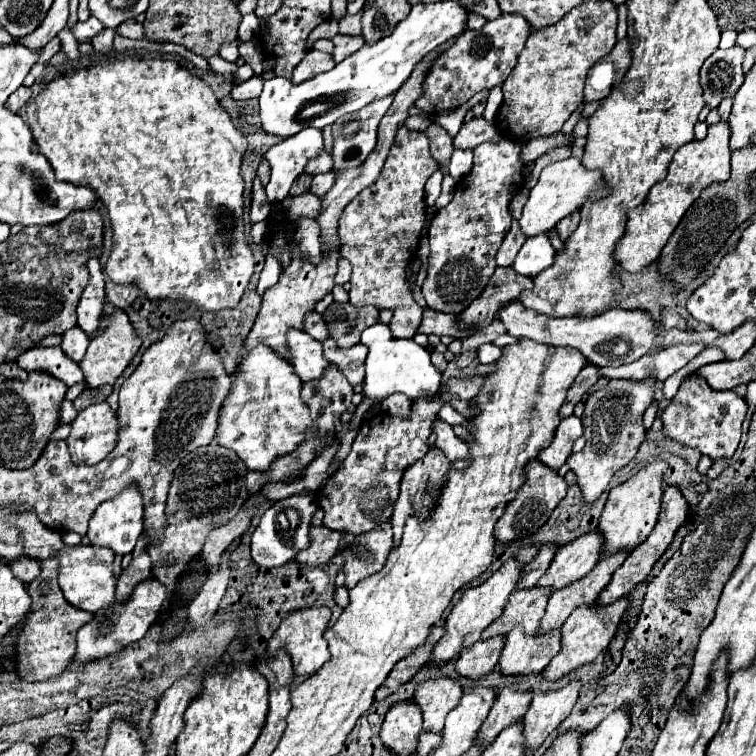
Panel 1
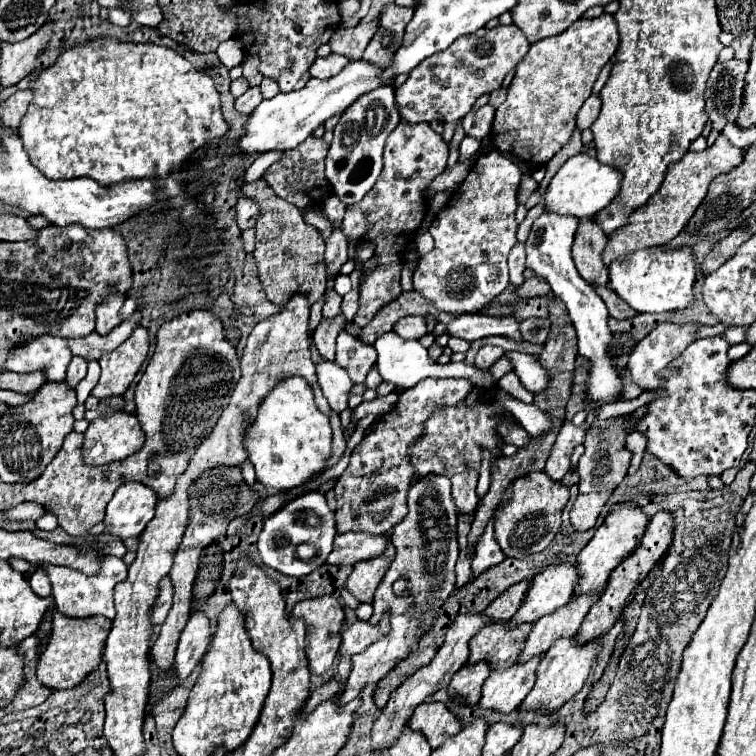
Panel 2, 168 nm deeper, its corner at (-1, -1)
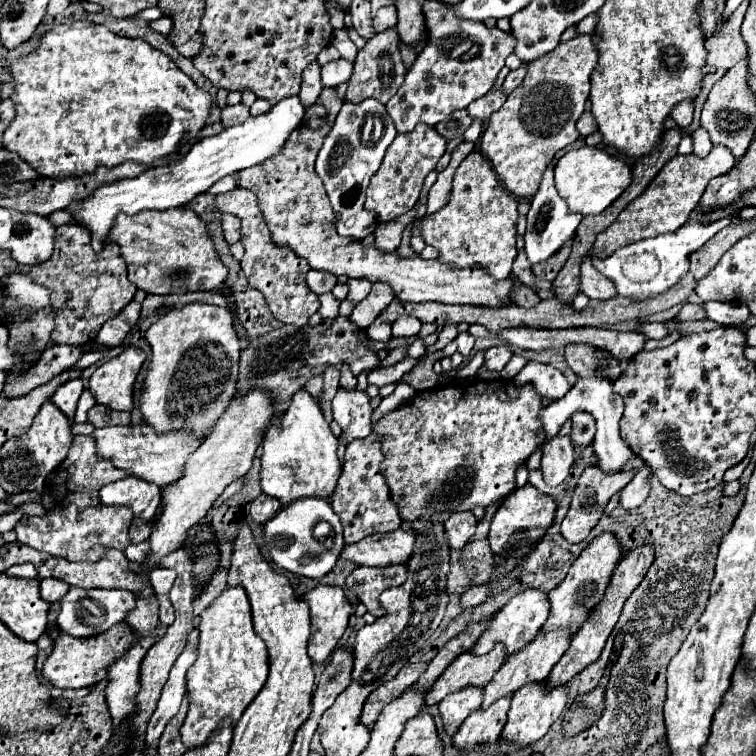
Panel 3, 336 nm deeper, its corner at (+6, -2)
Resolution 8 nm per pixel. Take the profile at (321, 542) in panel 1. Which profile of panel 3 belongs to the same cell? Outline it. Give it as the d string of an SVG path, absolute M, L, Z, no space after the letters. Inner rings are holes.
M402 525L396 531L368 535L360 543L346 545L340 557L354 561L356 565L368 567L388 567L396 563L408 563L408 555L412 555L414 541L416 533L408 525Z

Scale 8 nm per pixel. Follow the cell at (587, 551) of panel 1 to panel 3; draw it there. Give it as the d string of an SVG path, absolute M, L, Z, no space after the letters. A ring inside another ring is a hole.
M538 589L520 591L518 595L514 595L514 599L502 611L498 611L492 617L492 621L488 623L488 627L484 629L484 633L476 641L472 653L474 655L484 655L484 653L492 651L492 647L496 643L502 643L504 649L506 649L506 657L508 655L514 655L514 651L524 649L538 635L538 631L542 629L542 625L548 619L548 613L550 613L550 603L548 603L548 595L546 593L542 593Z

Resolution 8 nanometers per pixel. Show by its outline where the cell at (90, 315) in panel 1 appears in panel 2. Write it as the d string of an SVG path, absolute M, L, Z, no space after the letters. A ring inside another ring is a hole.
M107 286L107 296L103 298L103 302L99 302L99 306L95 308L95 332L105 336L109 334L117 324L121 324L119 318L119 308L123 306L125 296L119 294L119 290L115 290L113 286Z

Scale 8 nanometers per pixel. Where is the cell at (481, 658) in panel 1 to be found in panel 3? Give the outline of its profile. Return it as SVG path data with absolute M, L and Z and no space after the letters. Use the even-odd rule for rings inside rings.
M466 687L462 691L450 693L440 705L440 717L442 717L442 725L446 729L448 735L454 735L460 729L460 723L464 723L464 719L472 713L478 711L482 705L482 689L480 687Z

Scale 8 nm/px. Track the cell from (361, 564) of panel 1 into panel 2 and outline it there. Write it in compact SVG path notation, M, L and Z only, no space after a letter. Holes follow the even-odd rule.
M387 542L387 550L385 550L383 556L369 558L367 562L353 564L353 572L347 578L345 588L355 598L359 598L359 602L371 604L373 602L373 594L375 594L375 588L379 586L379 582L381 582L383 574L387 572L387 568L389 568L389 564L391 564L393 558L395 558L395 548L393 548L391 542Z

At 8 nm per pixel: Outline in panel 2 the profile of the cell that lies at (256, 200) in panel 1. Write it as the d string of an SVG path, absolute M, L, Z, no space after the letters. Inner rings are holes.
M239 198L237 202L237 222L241 230L255 228L255 222L259 218L259 204L251 202L251 198Z

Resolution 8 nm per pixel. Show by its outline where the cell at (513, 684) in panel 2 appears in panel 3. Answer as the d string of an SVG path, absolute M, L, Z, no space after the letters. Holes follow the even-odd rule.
M502 697L488 709L472 713L464 721L460 731L452 737L452 745L458 749L474 749L478 745L494 743L504 729L508 707L510 707L510 697Z

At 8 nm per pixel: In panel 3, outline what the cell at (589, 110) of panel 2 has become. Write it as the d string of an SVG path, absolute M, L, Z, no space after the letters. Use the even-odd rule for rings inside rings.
M584 111L584 113L582 113L582 117L578 119L576 127L578 127L578 131L580 131L580 135L582 135L582 137L588 137L590 133L598 131L596 121L594 121L594 115L592 115L590 111Z

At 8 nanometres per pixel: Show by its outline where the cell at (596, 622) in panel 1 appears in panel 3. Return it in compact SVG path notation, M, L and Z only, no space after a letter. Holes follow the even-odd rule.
M530 683L514 693L510 711L508 711L508 723L502 729L504 741L514 743L520 749L528 747L528 745L536 743L538 739L542 739L546 735L546 731L552 727L552 723L562 715L564 707L566 707L566 699L568 699L566 697L568 687L556 687L552 693L544 693L544 689L546 689L546 683Z

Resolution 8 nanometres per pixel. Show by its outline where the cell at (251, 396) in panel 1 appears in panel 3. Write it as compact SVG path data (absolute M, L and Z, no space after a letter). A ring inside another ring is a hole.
M298 391L292 397L290 409L280 417L280 423L282 427L268 427L262 443L262 491L282 501L284 507L302 497L330 499L340 475L340 459L336 455L338 439L332 435L312 395Z

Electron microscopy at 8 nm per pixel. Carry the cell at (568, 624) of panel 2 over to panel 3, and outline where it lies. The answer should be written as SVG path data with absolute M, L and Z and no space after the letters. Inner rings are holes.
M562 629L562 631L552 631L552 633L538 633L536 639L522 651L518 651L516 655L508 657L506 663L496 671L496 675L492 677L492 681L484 687L484 701L482 707L492 705L496 699L502 699L504 695L514 695L516 689L528 685L528 683L544 683L546 677L550 675L552 667L560 661L560 657L564 655L564 651L570 647L570 631Z

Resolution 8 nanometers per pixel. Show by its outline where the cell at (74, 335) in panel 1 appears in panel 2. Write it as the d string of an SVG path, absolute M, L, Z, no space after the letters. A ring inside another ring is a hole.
M73 356L71 362L69 362L69 368L67 368L67 384L71 388L77 386L77 382L87 374L87 360L81 358L81 356Z

